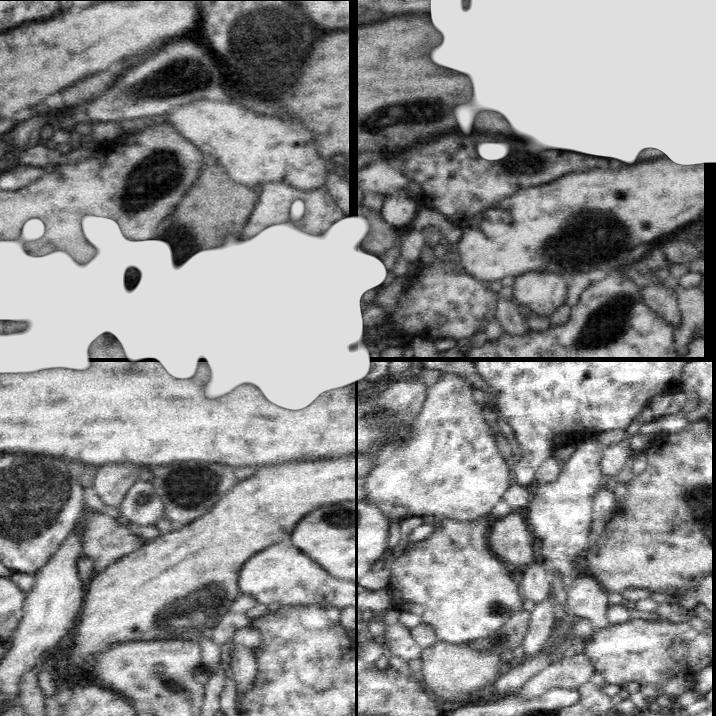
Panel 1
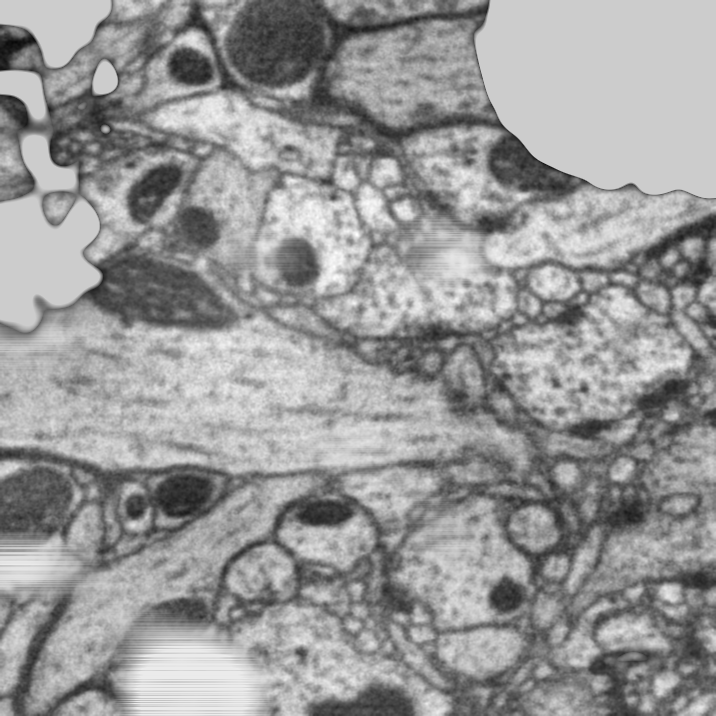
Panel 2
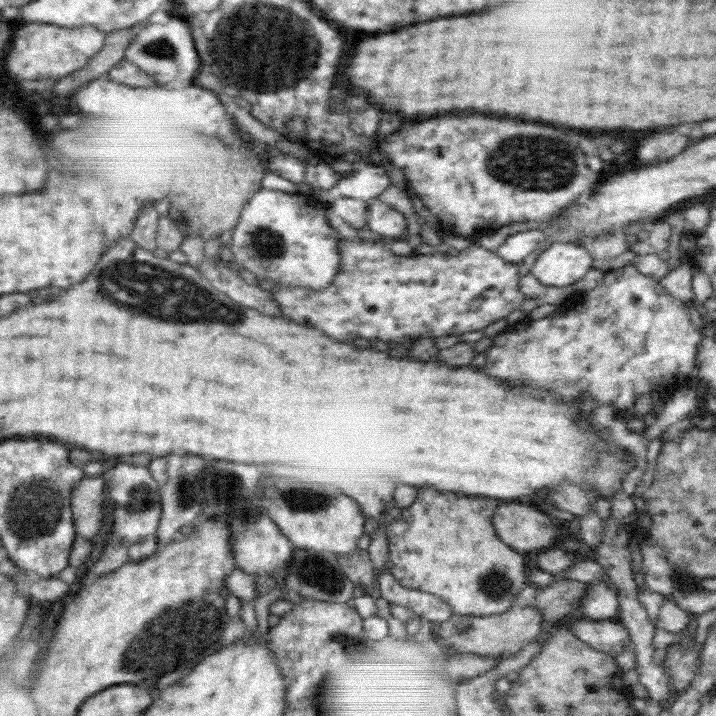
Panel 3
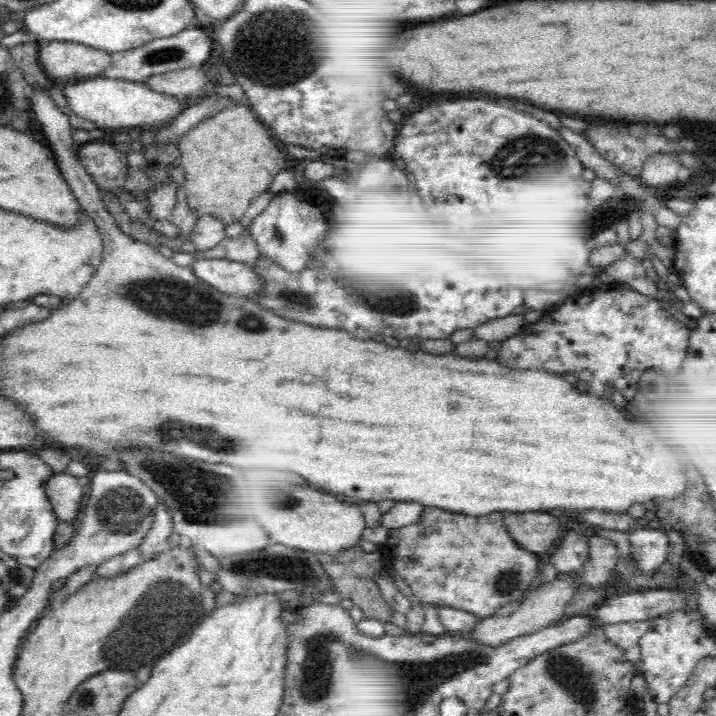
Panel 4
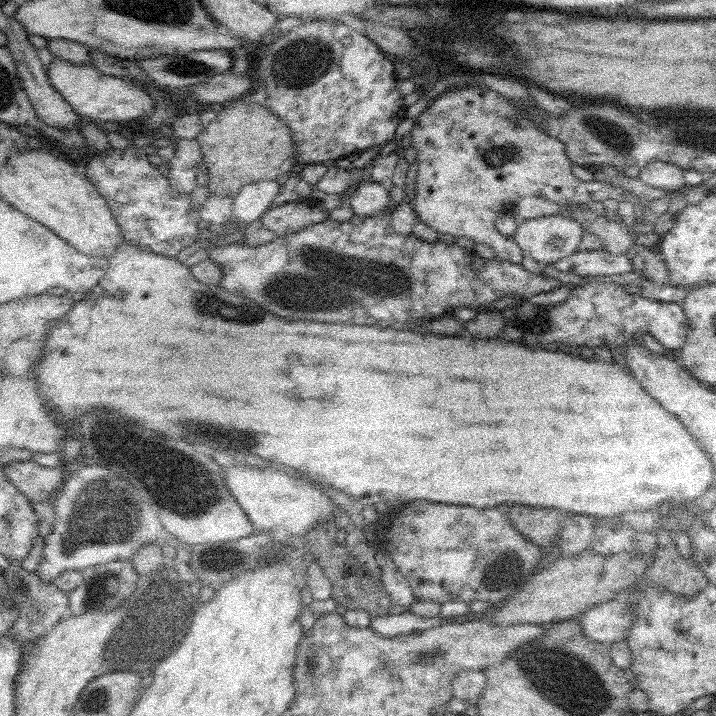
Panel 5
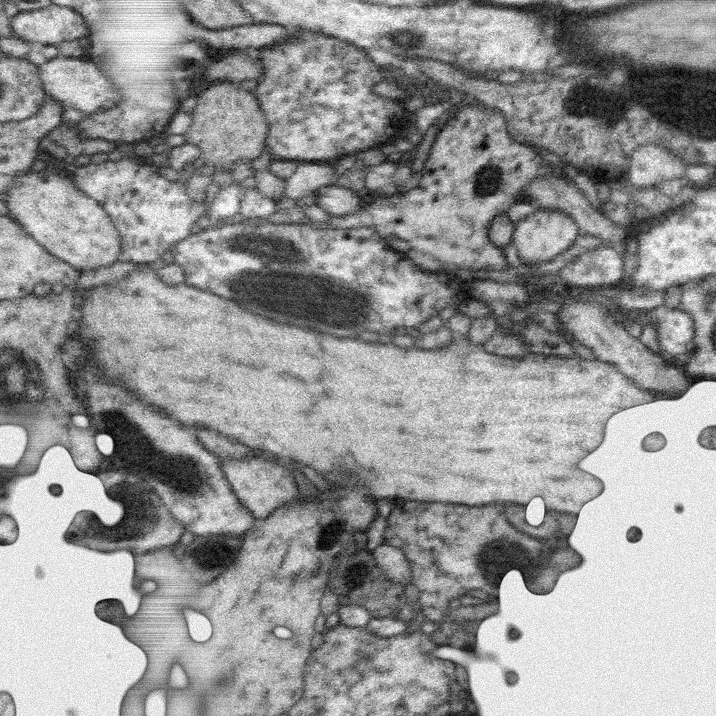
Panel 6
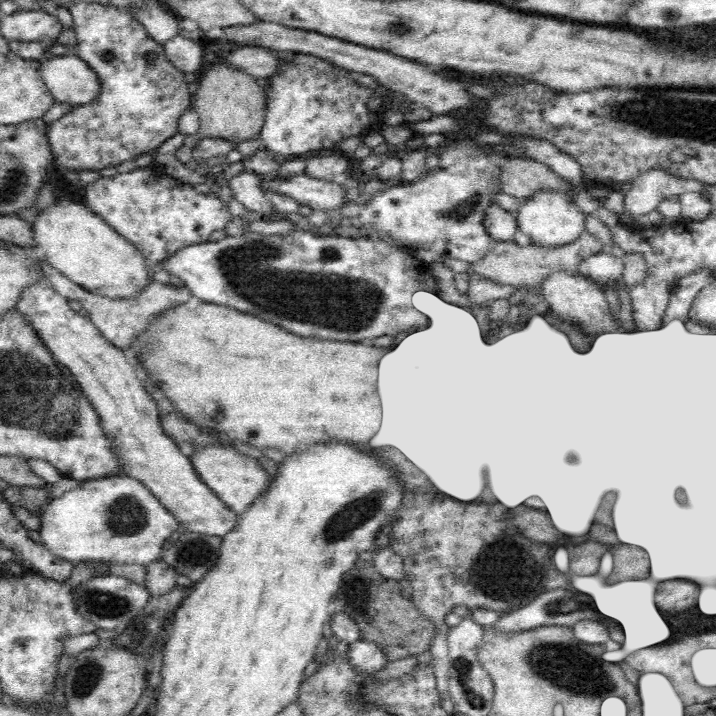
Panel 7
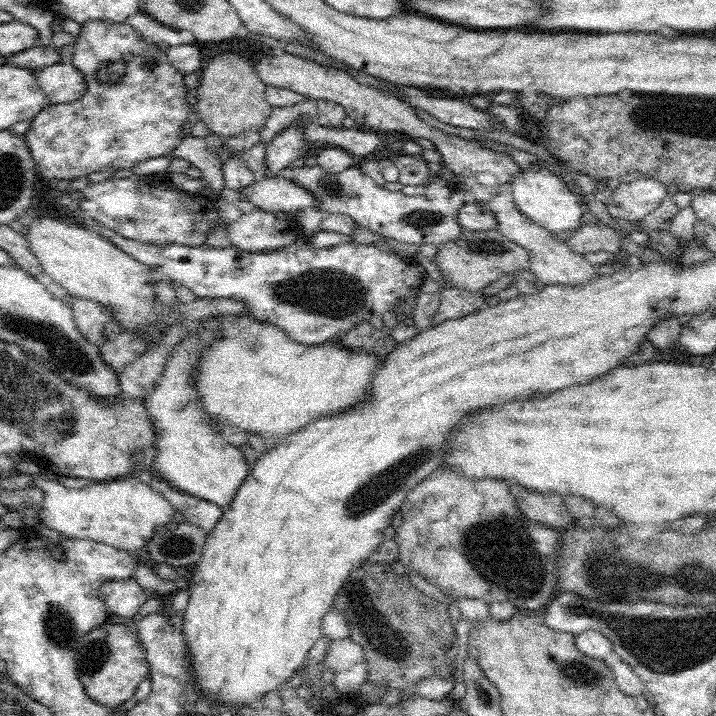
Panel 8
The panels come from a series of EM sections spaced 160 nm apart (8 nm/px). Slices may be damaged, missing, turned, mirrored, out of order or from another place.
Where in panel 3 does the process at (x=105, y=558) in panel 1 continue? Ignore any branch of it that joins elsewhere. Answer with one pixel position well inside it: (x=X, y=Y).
(x=87, y=501)

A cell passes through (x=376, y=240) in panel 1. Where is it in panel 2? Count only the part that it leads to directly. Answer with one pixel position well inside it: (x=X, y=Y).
(x=372, y=206)

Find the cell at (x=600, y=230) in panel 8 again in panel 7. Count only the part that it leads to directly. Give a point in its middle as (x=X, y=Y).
(x=508, y=265)

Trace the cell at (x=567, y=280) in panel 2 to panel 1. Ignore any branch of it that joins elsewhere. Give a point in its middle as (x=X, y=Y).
(x=542, y=292)

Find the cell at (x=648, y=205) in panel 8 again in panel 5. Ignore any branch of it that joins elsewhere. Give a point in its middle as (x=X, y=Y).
(x=660, y=175)

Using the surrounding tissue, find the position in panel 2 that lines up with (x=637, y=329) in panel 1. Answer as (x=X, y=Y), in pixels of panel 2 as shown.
(x=649, y=338)

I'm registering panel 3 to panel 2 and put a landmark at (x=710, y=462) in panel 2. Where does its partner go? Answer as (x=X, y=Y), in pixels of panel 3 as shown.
(x=705, y=472)

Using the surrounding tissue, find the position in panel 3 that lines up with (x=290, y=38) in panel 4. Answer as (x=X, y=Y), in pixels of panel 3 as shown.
(x=276, y=42)

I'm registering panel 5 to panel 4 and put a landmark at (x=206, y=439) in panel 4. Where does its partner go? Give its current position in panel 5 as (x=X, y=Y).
(x=196, y=431)

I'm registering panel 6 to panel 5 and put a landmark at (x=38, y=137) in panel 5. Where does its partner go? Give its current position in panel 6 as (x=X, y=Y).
(x=34, y=139)

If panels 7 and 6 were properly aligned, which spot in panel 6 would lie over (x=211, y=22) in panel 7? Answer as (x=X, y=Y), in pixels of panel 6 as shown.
(x=215, y=28)

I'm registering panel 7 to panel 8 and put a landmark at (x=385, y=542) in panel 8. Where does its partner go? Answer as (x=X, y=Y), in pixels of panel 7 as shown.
(x=387, y=544)

